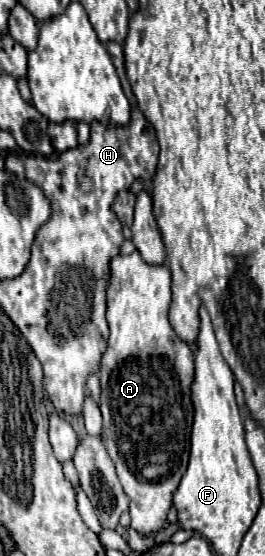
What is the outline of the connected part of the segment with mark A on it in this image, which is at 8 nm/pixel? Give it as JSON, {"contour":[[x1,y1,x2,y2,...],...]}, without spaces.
{"contour":[[138,250,128,256,114,256,110,260,110,280,106,288,108,300,108,326,110,346,102,358,110,360,110,374,102,386,100,410,104,418,102,438,112,458,116,458,118,476,124,492,130,498,130,528,140,536,156,534,166,524,166,512,172,506,172,496,188,466,190,432,192,432,192,382,194,382,194,356,186,342,182,342,168,324,168,308,172,302,172,274,166,264,146,264]]}

